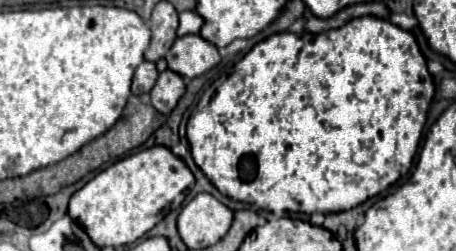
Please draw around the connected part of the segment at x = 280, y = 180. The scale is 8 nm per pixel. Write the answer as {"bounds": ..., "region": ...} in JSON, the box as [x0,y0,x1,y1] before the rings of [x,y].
{"bounds":[186,16,434,214],"region":[[[362,16],[362,18],[350,20],[342,28],[328,30],[322,34],[282,32],[282,34],[274,34],[274,36],[258,42],[232,68],[230,74],[212,82],[212,86],[202,94],[194,114],[188,120],[186,136],[188,136],[190,152],[192,152],[196,166],[206,174],[206,178],[224,196],[246,202],[246,204],[254,204],[254,206],[274,212],[274,214],[288,214],[288,212],[332,214],[332,212],[344,212],[344,210],[356,208],[358,204],[380,194],[382,190],[386,190],[388,186],[392,186],[394,182],[398,182],[402,176],[408,174],[414,154],[418,150],[420,138],[422,138],[422,128],[426,122],[426,114],[428,114],[432,96],[434,96],[432,76],[426,68],[426,60],[414,40],[414,36],[410,32],[402,30],[400,26],[394,26],[388,20],[382,20],[376,16]]]}

